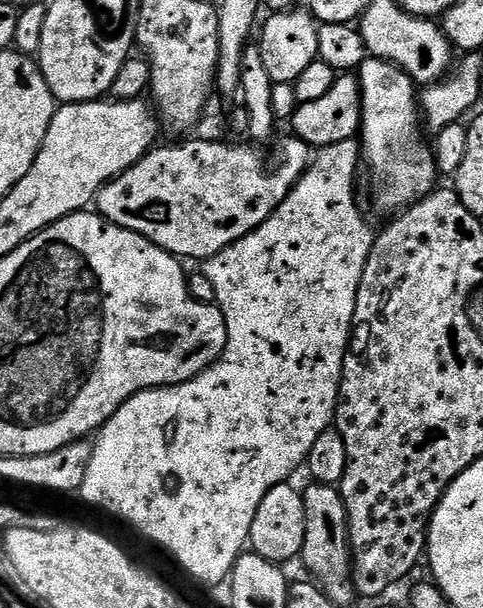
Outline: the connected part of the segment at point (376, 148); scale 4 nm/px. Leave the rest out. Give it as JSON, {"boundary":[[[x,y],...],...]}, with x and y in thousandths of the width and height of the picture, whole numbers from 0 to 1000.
{"boundary":[[[756,94],[741,117],[745,138],[745,219],[749,260],[770,285],[770,319],[787,345],[826,349],[894,317],[907,281],[888,235],[870,234],[874,188],[865,179],[865,143],[793,95]]]}

